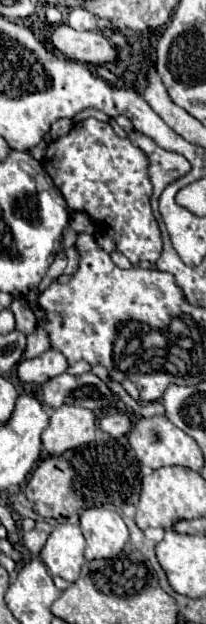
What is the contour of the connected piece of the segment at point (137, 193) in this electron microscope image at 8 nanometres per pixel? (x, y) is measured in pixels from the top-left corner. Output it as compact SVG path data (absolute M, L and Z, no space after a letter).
M94 118L82 120L74 124L66 136L50 142L44 166L66 198L68 208L94 218L98 228L116 244L116 250L132 264L142 260L154 264L158 260L162 238L150 208L152 184L148 176L148 156L130 144L128 136L116 136L108 122L98 122Z

